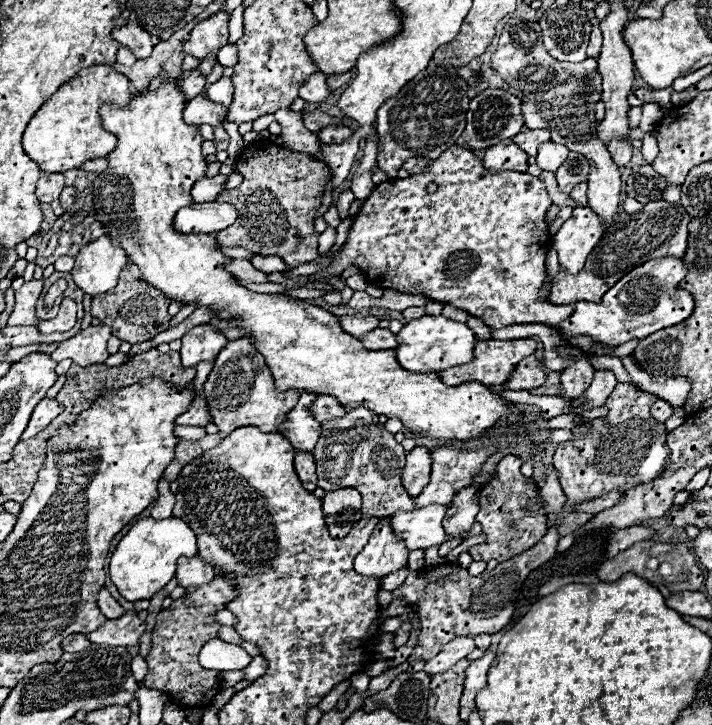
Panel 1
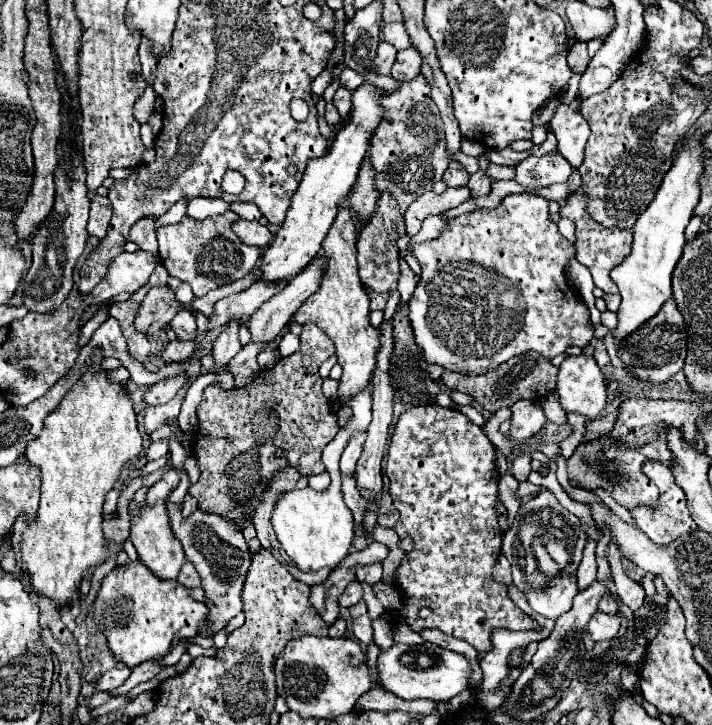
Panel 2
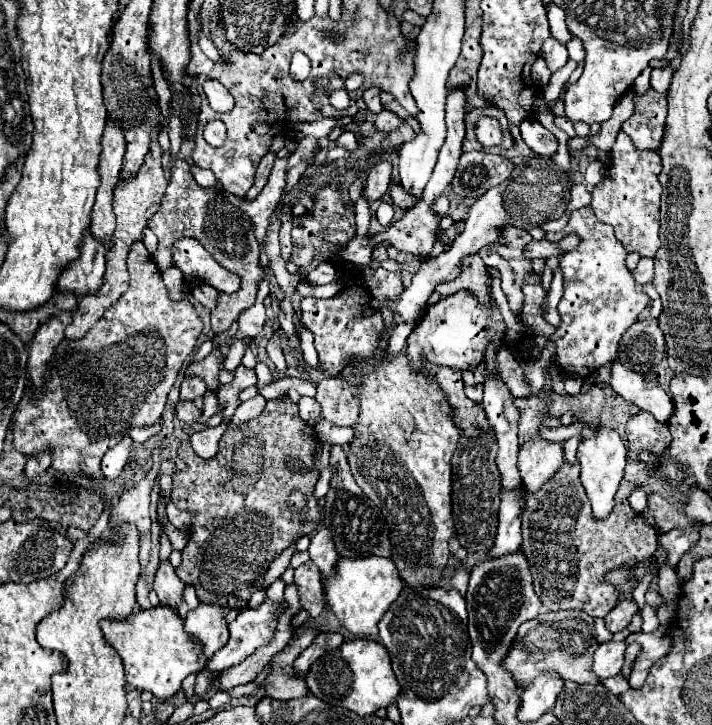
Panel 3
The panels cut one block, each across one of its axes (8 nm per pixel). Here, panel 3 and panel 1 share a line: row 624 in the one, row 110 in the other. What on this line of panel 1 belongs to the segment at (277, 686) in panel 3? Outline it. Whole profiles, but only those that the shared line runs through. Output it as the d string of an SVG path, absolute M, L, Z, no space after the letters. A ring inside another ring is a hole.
M316 110L316 112L304 112L304 124L306 124L306 128L310 130L310 132L318 132L318 130L322 130L324 126L328 126L328 124L332 124L332 122L342 122L342 124L348 124L350 126L350 130L356 130L360 124L358 122L344 122L342 118L334 118L334 116L328 116L328 114L324 114L324 112L320 112L320 110Z

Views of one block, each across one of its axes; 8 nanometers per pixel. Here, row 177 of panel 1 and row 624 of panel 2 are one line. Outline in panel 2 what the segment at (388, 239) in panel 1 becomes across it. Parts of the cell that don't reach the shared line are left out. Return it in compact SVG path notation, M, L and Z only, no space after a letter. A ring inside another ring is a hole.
M438 404L410 408L400 414L392 434L386 474L390 478L390 496L400 512L400 520L394 526L400 538L412 538L414 550L408 552L396 570L396 584L404 594L402 616L406 624L418 632L422 628L438 628L448 636L460 638L472 644L478 652L490 648L492 628L508 630L532 630L536 624L508 598L506 586L492 580L492 566L500 556L502 528L496 516L496 484L498 470L494 462L496 448L486 438L484 430L470 422L458 410L442 408ZM420 608L432 608L430 618L420 618Z

